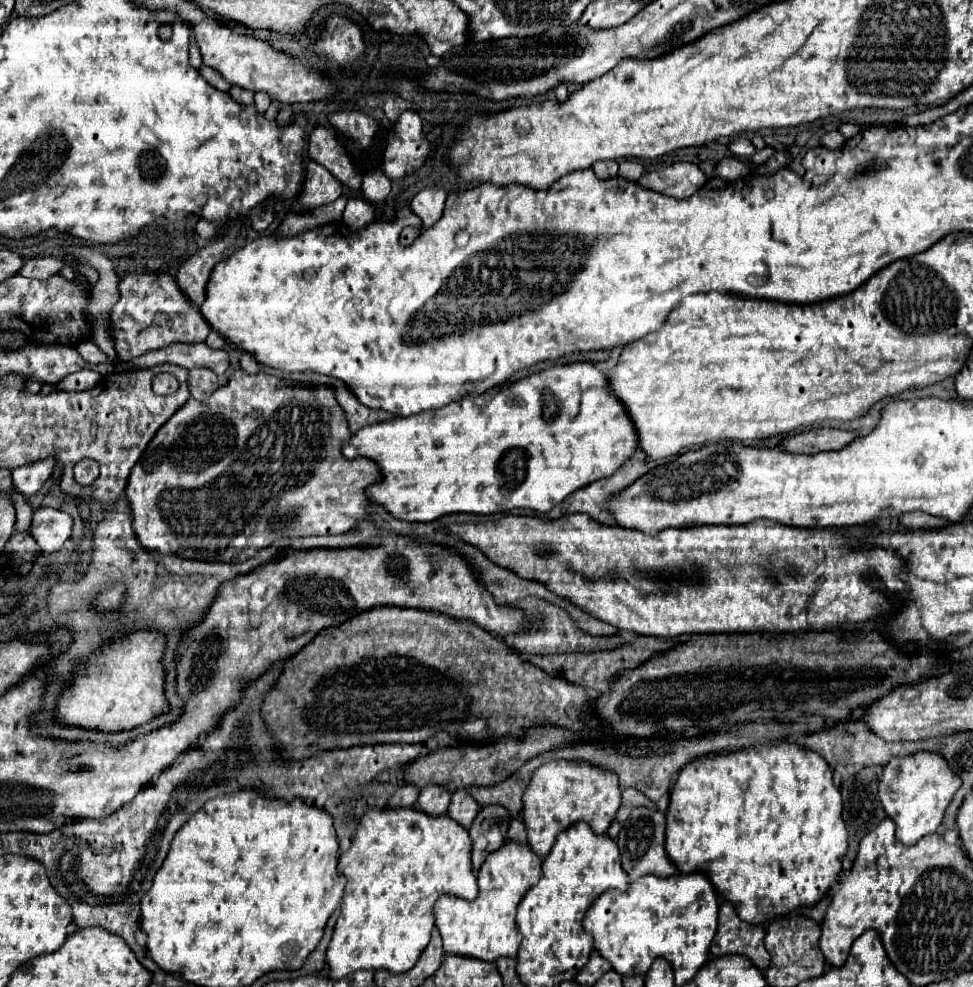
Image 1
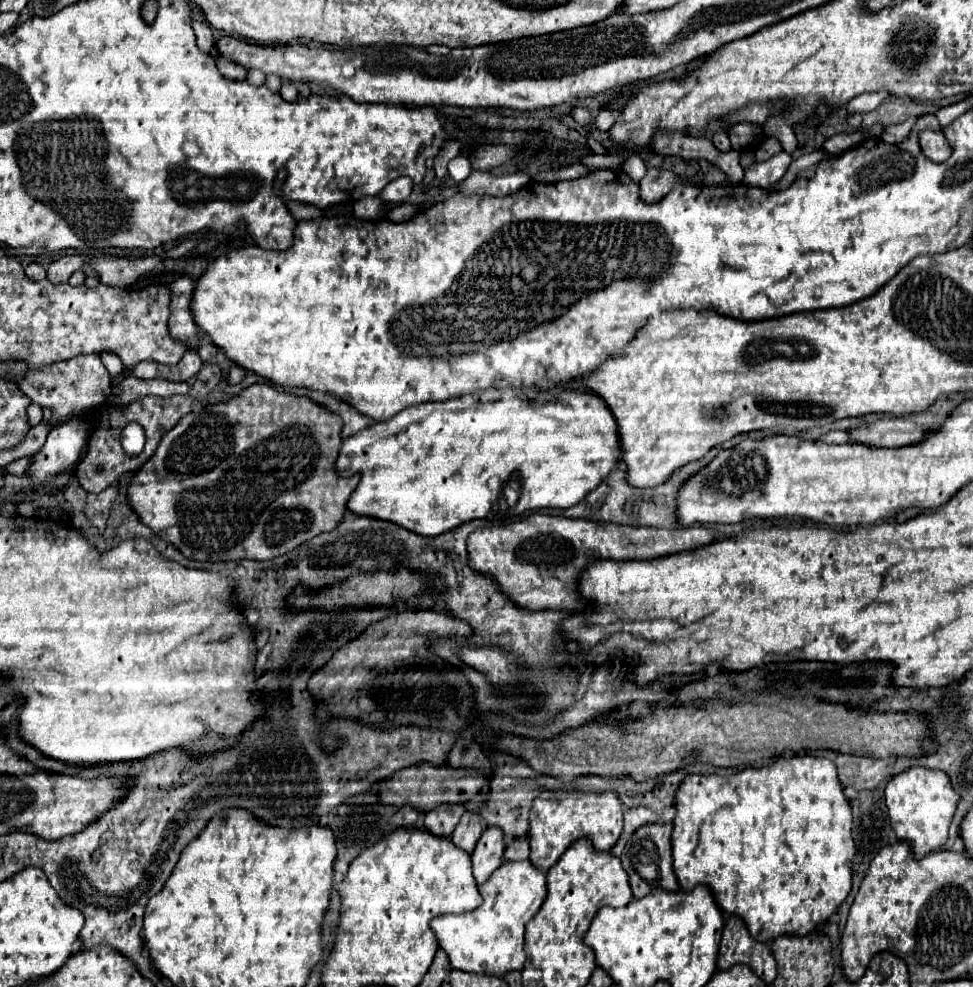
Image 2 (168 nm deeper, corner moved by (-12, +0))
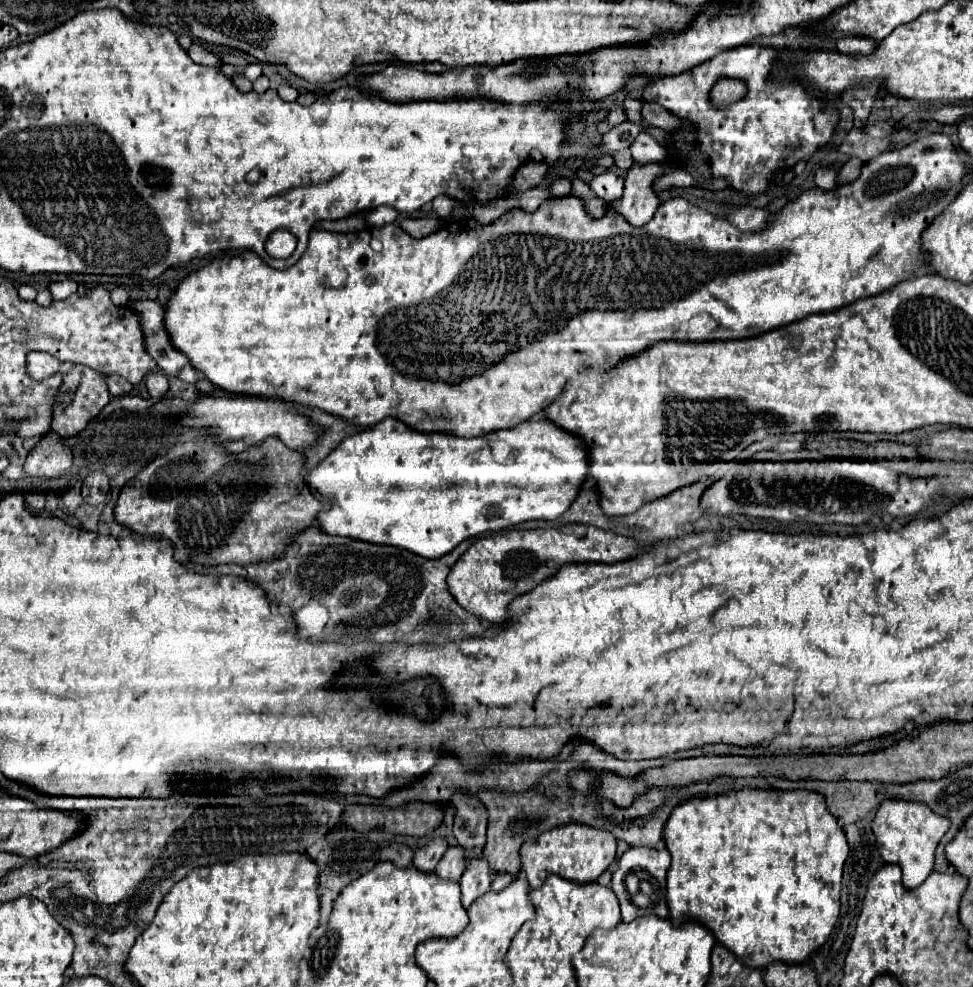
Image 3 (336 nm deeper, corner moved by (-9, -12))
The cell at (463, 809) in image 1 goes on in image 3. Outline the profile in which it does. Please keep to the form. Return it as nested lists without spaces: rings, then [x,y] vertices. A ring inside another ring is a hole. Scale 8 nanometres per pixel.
[[[456,846],[456,848],[448,848],[446,854],[442,856],[442,860],[438,862],[434,874],[442,880],[454,880],[458,882],[462,872],[466,868],[466,858],[464,858],[464,848]]]

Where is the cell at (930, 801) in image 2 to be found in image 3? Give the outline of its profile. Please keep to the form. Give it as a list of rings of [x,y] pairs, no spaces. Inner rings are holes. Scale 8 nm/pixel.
[[[884,800],[872,820],[878,854],[886,864],[896,864],[902,870],[902,884],[908,890],[918,888],[934,870],[934,852],[948,830],[948,820],[928,812],[924,804],[900,804],[900,800]]]

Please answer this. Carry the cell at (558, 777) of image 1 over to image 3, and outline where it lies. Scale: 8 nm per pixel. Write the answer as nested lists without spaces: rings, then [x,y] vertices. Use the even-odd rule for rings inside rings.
[[[580,824],[558,826],[550,832],[538,836],[538,840],[524,842],[520,848],[522,870],[530,888],[540,888],[550,874],[566,876],[576,884],[590,884],[600,878],[600,874],[614,862],[616,858],[616,838],[608,830],[596,830]]]

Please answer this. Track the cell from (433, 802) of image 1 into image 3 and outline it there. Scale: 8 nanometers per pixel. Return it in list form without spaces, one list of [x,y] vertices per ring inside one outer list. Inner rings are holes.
[[[436,838],[428,846],[418,848],[414,852],[414,864],[412,866],[420,872],[434,872],[436,864],[444,856],[444,852],[446,852],[446,842],[442,838]]]

